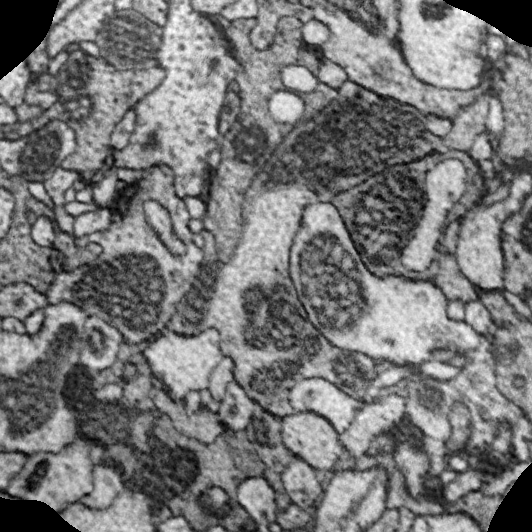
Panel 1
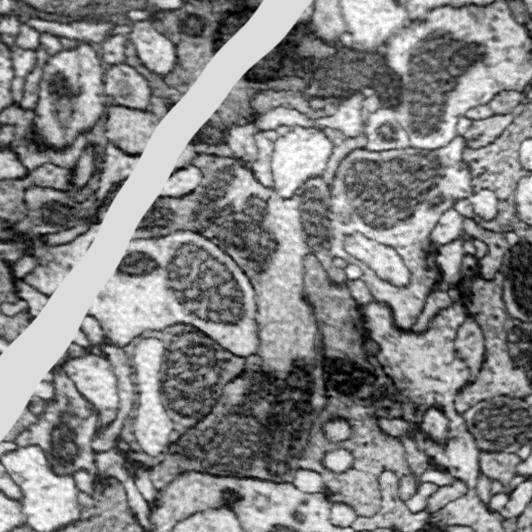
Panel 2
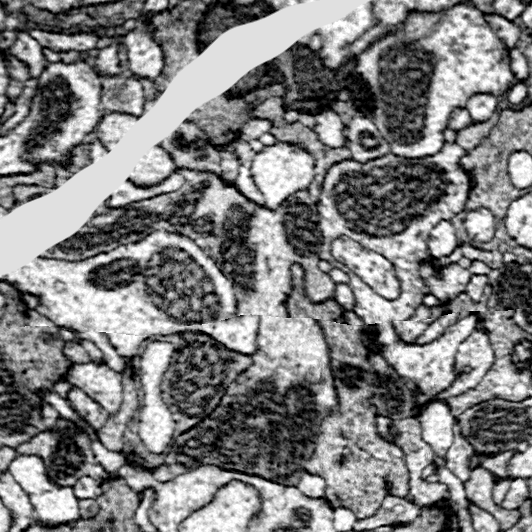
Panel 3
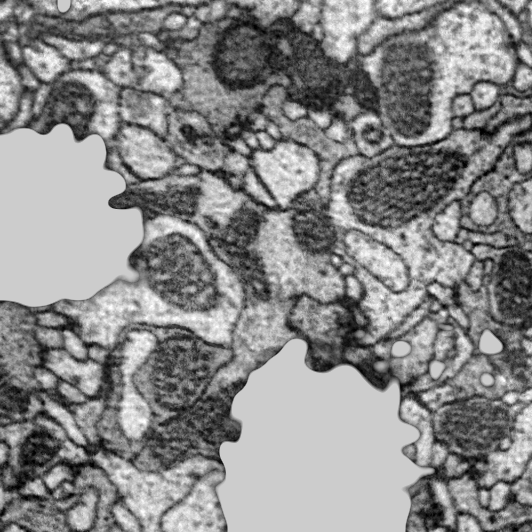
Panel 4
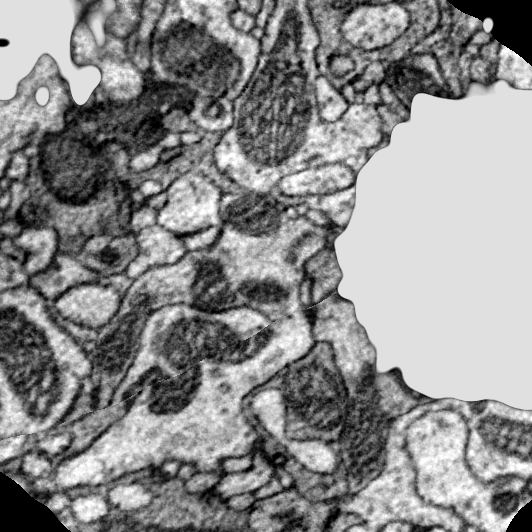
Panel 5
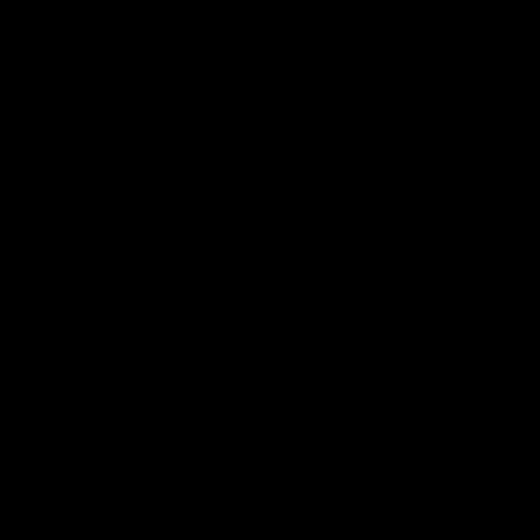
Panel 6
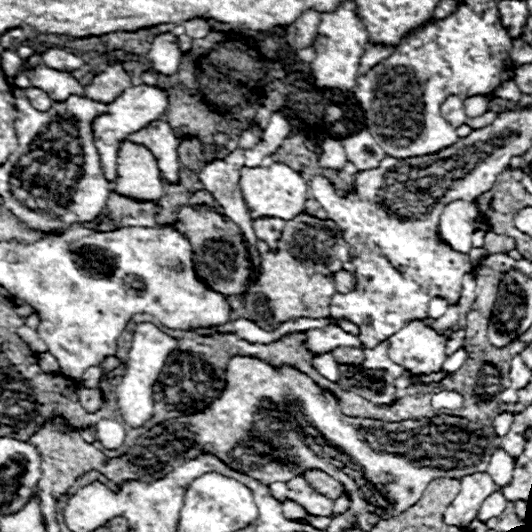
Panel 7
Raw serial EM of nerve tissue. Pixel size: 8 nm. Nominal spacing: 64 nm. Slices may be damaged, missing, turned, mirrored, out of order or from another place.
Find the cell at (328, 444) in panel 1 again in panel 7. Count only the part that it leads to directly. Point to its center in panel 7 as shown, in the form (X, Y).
(139, 179)

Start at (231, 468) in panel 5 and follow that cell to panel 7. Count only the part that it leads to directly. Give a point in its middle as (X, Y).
(93, 376)

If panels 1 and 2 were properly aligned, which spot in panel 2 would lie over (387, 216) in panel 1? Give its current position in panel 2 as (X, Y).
(191, 372)

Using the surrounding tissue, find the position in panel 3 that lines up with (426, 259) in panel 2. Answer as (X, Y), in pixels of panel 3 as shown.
(417, 270)

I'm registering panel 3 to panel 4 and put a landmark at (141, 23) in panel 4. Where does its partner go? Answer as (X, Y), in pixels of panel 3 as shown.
(124, 18)

